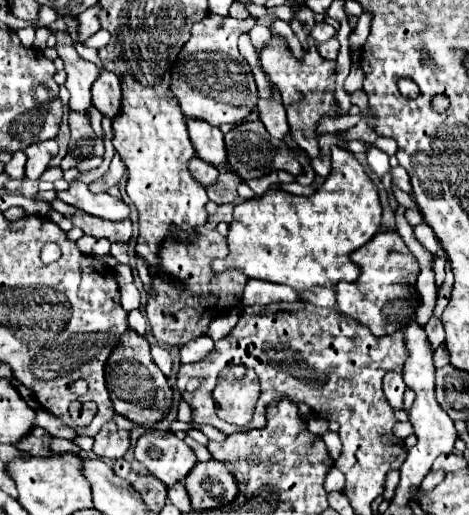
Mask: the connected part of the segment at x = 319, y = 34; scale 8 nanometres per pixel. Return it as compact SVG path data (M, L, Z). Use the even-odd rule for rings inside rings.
M315 22L311 34L313 34L313 38L315 38L317 42L325 42L325 40L329 40L331 36L335 36L335 28L333 28L331 24L327 24L327 22Z

